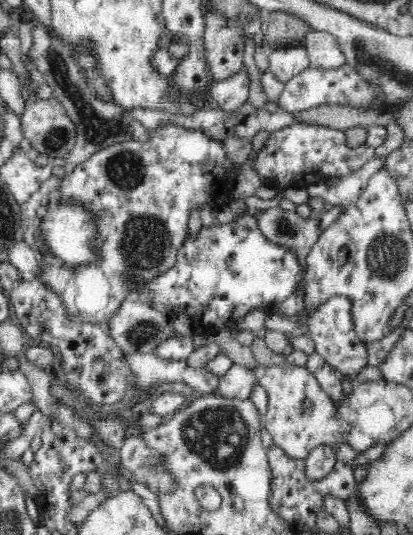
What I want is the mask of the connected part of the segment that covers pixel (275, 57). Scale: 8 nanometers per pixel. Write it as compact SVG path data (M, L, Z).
M304 48L268 49L268 54L269 70L283 82L287 82L309 67L309 57Z

